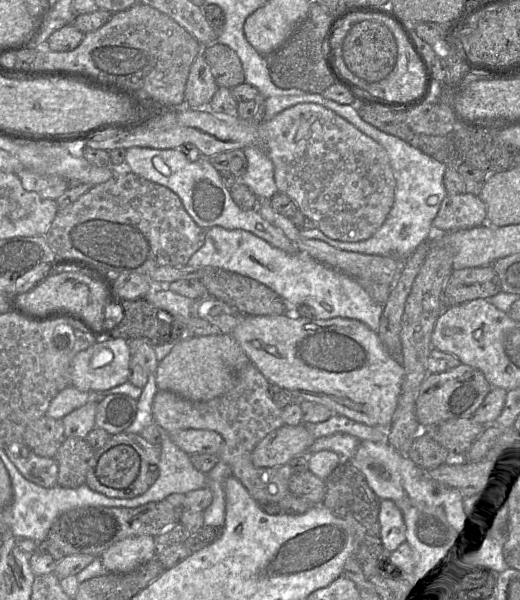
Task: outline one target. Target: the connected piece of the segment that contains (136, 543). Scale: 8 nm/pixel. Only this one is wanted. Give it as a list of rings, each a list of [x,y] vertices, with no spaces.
[[[140,535],[123,539],[101,556],[101,562],[109,573],[126,573],[156,557],[157,545],[155,538]]]

